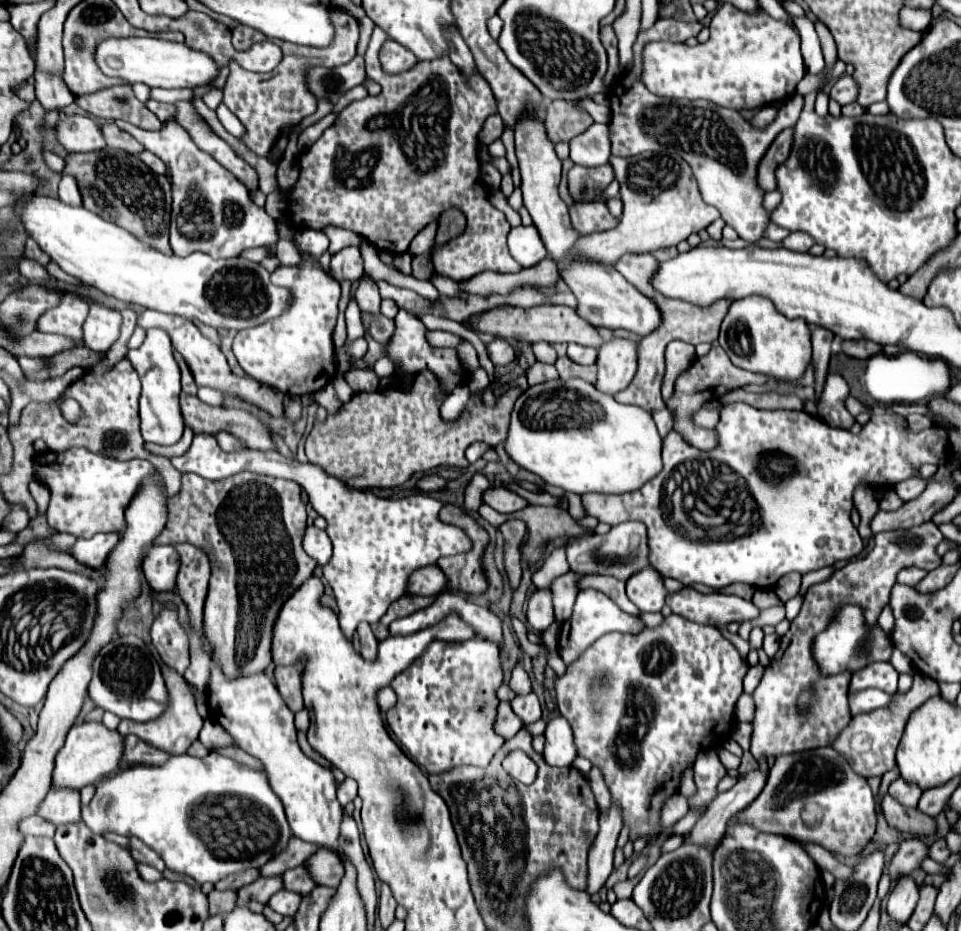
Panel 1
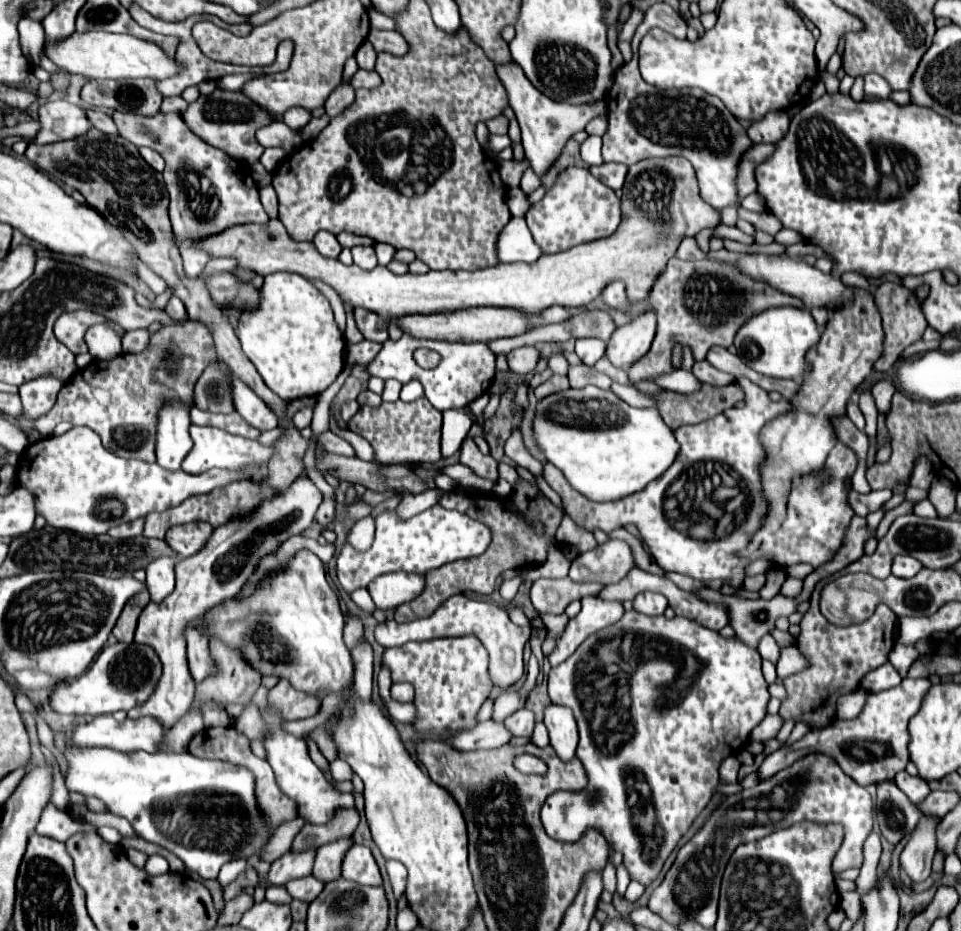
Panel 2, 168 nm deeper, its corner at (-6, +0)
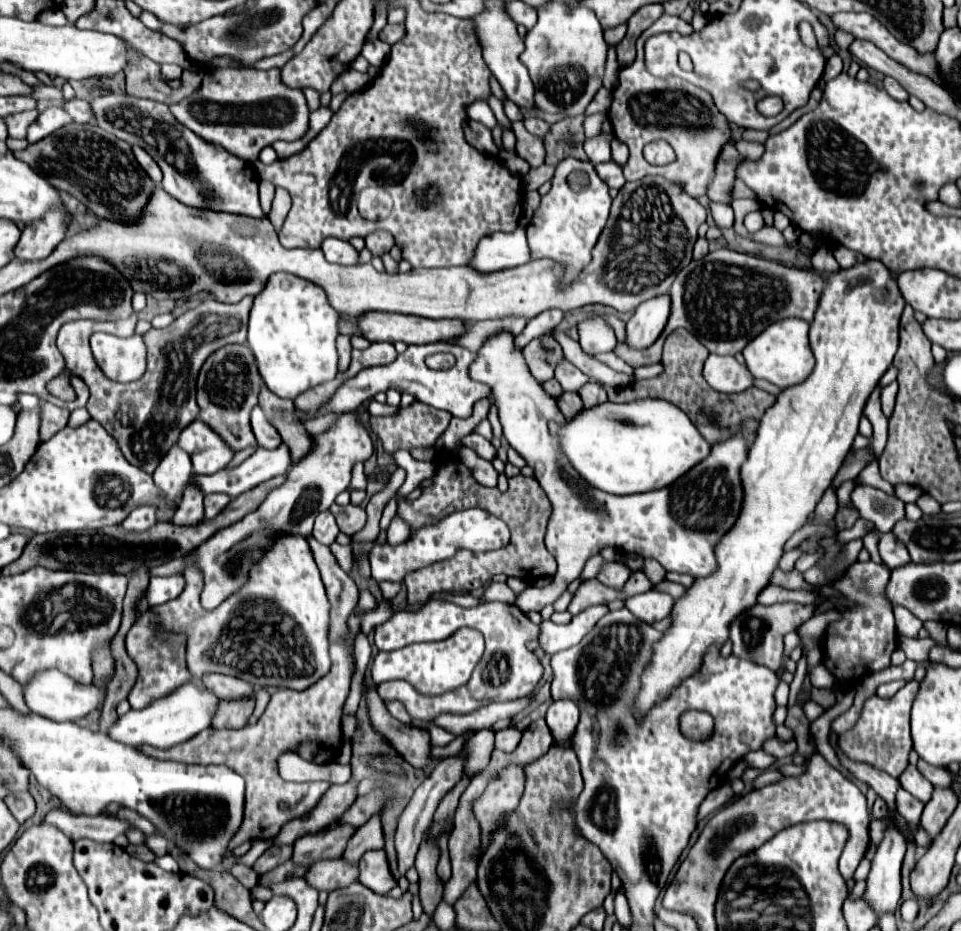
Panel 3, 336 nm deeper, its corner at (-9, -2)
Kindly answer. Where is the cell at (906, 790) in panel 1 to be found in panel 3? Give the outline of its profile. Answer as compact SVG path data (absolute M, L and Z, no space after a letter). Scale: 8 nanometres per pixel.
M908 765L908 771L904 771L904 775L900 777L900 783L902 783L902 787L904 787L910 795L914 795L916 799L920 799L920 801L924 801L924 803L930 799L932 791L934 791L934 787L928 783L928 779L924 779L924 777L918 773L918 769L912 767L912 765Z

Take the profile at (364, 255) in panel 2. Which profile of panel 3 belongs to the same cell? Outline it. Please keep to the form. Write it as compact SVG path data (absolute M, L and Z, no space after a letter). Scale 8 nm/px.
M374 231L366 237L366 249L370 249L372 257L382 257L392 249L392 245L394 245L394 239L386 231Z

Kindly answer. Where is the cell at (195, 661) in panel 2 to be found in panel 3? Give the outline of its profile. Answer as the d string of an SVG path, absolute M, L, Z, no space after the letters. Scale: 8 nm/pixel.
M206 673L202 677L202 685L212 691L220 699L238 699L240 695L248 695L248 691L254 691L250 683L238 677L222 675L222 673Z

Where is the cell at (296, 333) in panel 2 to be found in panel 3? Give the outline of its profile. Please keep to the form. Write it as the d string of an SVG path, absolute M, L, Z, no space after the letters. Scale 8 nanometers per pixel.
M274 273L266 287L254 297L248 321L248 347L252 349L260 375L266 387L282 399L296 399L300 393L332 381L338 373L338 351L336 351L336 337L338 337L338 311L332 309L328 297L320 287L314 283L300 279L290 273Z

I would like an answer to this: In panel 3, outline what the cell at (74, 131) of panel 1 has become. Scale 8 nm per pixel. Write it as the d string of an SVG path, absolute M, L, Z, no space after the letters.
M52 105L52 107L46 107L38 119L28 127L28 143L38 143L40 139L52 135L54 131L62 129L64 125L72 123L72 117L58 105Z

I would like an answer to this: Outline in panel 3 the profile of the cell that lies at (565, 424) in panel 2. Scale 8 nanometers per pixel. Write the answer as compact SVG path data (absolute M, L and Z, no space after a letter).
M640 399L636 403L600 403L590 409L578 411L572 419L564 423L548 423L550 433L558 439L560 453L568 459L568 463L578 471L578 475L592 485L594 489L612 493L612 495L628 495L628 493L644 493L650 489L660 489L670 481L676 481L688 467L694 467L704 455L710 451L710 443L698 435L696 427L678 407L664 399Z

